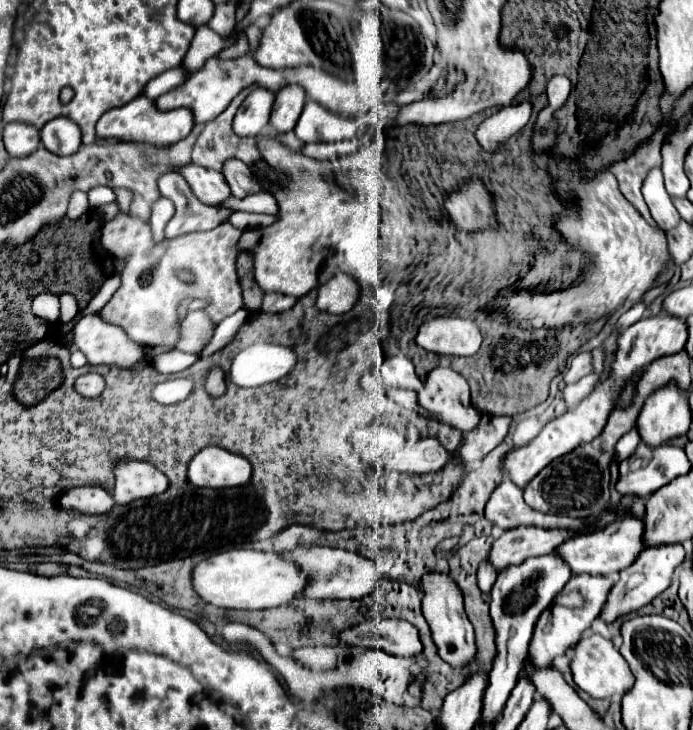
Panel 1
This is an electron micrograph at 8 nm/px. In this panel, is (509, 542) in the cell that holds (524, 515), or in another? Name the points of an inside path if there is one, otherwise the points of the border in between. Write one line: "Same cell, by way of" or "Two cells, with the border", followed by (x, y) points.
Two cells, with the border (505, 531), (512, 530), (513, 528), (518, 528), (519, 526), (534, 526), (537, 528), (546, 529), (562, 528), (581, 530)

